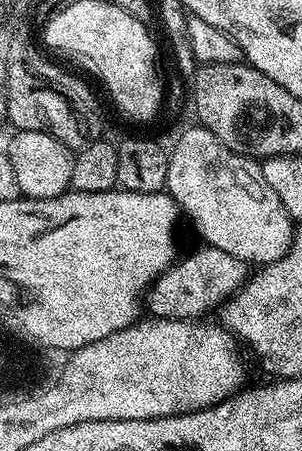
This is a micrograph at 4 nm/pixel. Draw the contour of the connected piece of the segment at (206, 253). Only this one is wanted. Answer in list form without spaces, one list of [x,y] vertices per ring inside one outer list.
[[[200,244],[185,258],[177,257],[153,280],[146,291],[147,313],[154,318],[201,319],[207,310],[214,310],[231,298],[244,285],[249,274],[249,263],[238,260],[238,256],[230,256],[230,252],[222,252],[222,248]]]

